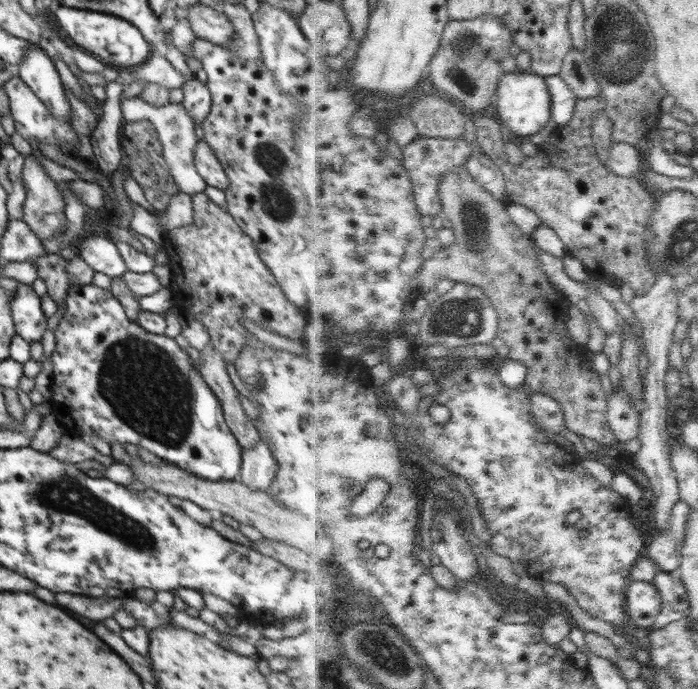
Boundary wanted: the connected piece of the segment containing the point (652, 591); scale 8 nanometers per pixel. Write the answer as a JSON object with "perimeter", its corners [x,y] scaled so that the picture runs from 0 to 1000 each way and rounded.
{"perimeter":[[[904,843],[900,851],[898,885],[910,909],[933,913],[948,888],[948,871],[947,855],[937,845]]]}

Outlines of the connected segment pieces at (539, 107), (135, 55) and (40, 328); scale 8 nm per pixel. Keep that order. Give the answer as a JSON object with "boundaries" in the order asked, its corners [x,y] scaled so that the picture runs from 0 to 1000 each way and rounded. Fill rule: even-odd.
{"boundaries":[[[[768,104],[725,106],[713,129],[712,154],[723,186],[732,186],[744,196],[771,194],[792,184],[792,135],[784,112]]],[[[87,9],[80,16],[80,29],[89,44],[117,70],[129,73],[148,91],[159,96],[192,96],[206,91],[216,80],[219,68],[203,54],[199,41],[188,32],[149,17],[123,17],[123,13]]],[[[26,412],[14,448],[21,470],[21,485],[46,499],[59,493],[67,479],[66,459],[59,450],[59,433],[46,414]]]]}

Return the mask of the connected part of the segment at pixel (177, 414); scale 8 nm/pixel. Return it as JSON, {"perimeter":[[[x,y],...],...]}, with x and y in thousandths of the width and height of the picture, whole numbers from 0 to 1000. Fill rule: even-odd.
{"perimeter":[[[105,414],[99,418],[93,434],[95,453],[89,457],[89,463],[83,467],[83,475],[77,480],[79,485],[79,508],[74,512],[73,522],[76,525],[77,540],[73,557],[74,572],[74,595],[76,601],[82,601],[89,611],[93,623],[103,630],[128,636],[130,631],[142,633],[159,644],[160,642],[172,642],[175,646],[193,644],[215,653],[228,666],[239,672],[251,673],[261,682],[277,688],[278,691],[302,697],[334,697],[340,695],[347,676],[347,657],[350,650],[344,647],[340,636],[334,631],[330,620],[325,617],[319,602],[319,592],[312,576],[298,562],[298,557],[288,549],[285,540],[281,538],[275,521],[266,508],[259,505],[248,491],[236,485],[221,485],[206,479],[196,467],[188,466],[181,459],[178,447],[166,431],[162,430],[158,419],[148,419],[138,414]]]}

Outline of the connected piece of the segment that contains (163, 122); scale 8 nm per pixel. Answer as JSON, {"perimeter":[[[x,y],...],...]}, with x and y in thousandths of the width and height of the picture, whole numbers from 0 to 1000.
{"perimeter":[[[198,141],[183,142],[173,147],[173,161],[178,177],[212,174],[223,187],[225,202],[231,209],[231,226],[238,234],[239,245],[259,279],[275,286],[292,277],[297,267],[289,254],[284,253],[278,232],[279,215],[287,205],[279,190],[281,177],[261,149],[242,148],[235,154],[221,154]]]}

